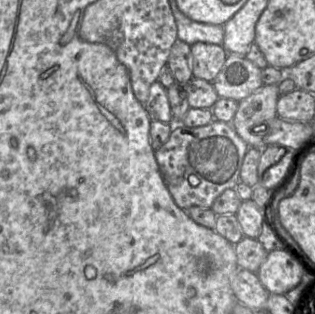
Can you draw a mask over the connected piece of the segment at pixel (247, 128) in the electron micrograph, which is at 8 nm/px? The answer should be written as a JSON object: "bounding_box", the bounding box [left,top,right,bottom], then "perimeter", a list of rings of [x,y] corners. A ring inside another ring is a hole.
{"bounding_box":[231,84,278,148],"perimeter":[[[278,84],[263,85],[238,103],[231,122],[237,134],[249,147],[265,148],[264,136],[277,115]]]}

